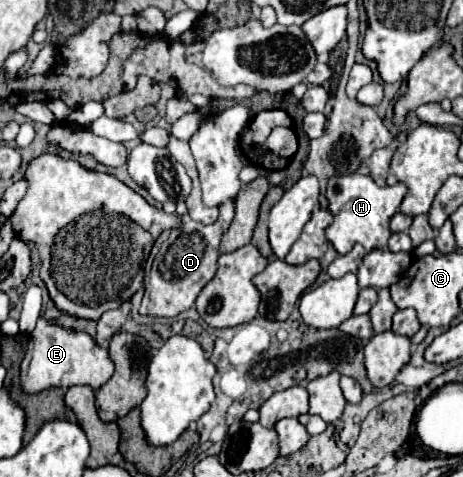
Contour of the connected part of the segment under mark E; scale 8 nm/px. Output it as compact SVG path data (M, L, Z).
M39 318L35 330L29 334L25 358L21 362L21 388L27 394L37 394L47 388L91 386L99 390L113 376L113 360L105 348L99 348L89 334L53 326Z

